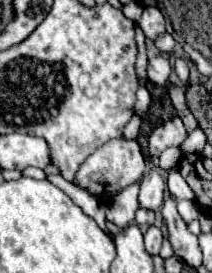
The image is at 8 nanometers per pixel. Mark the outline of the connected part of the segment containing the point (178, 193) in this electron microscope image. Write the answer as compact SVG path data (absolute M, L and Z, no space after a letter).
M176 169L168 171L166 185L168 185L168 191L170 191L170 195L174 199L190 199L190 201L194 201L194 193L190 193L190 187L186 185L184 177Z

